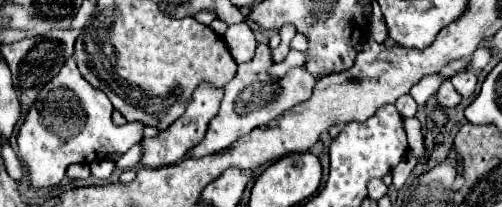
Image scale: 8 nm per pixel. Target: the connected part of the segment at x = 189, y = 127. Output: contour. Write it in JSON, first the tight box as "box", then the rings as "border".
{"box":[140,85,222,167],"border":[[[200,85],[196,91],[194,91],[194,97],[192,97],[192,103],[188,105],[186,113],[176,119],[166,131],[162,131],[158,137],[144,137],[140,141],[142,145],[142,157],[140,157],[140,167],[168,167],[168,165],[174,165],[176,161],[180,161],[186,151],[190,147],[194,147],[196,143],[200,143],[200,139],[204,137],[206,129],[208,129],[208,123],[210,119],[218,113],[218,107],[220,107],[220,101],[222,101],[222,89],[212,89],[210,85]]]}

